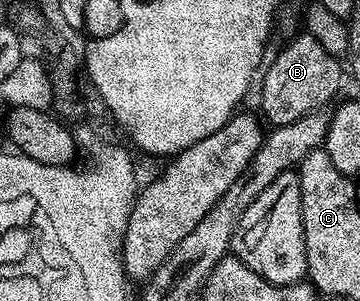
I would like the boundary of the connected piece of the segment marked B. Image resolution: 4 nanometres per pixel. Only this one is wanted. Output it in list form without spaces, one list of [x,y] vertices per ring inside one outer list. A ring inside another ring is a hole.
[[[300,33],[297,39],[292,39],[272,59],[272,64],[265,66],[262,71],[264,84],[260,87],[260,107],[264,110],[263,118],[269,119],[272,127],[290,125],[298,121],[298,117],[306,117],[306,113],[327,108],[328,102],[340,91],[340,71],[342,75],[342,63],[339,58],[326,53],[319,41],[307,33]]]

